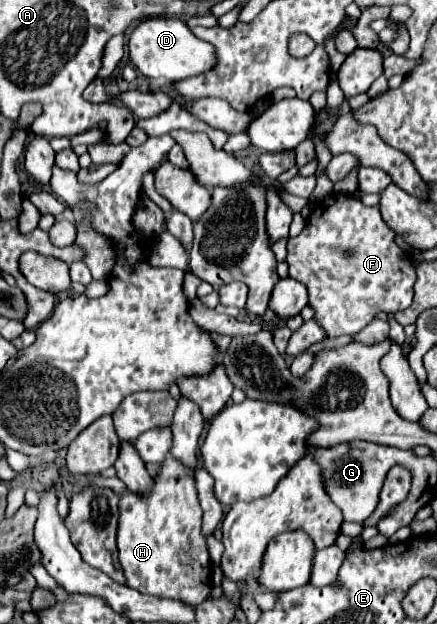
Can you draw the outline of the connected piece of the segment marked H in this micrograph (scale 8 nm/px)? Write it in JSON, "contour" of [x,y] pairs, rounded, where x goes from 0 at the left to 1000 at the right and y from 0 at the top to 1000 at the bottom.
{"contour":[[[391,729],[378,732],[346,793],[318,796],[286,787],[272,819],[272,902],[300,944],[368,960],[405,960],[437,973],[483,957],[483,893],[474,864],[460,851],[465,819],[451,800],[446,771]]]}

